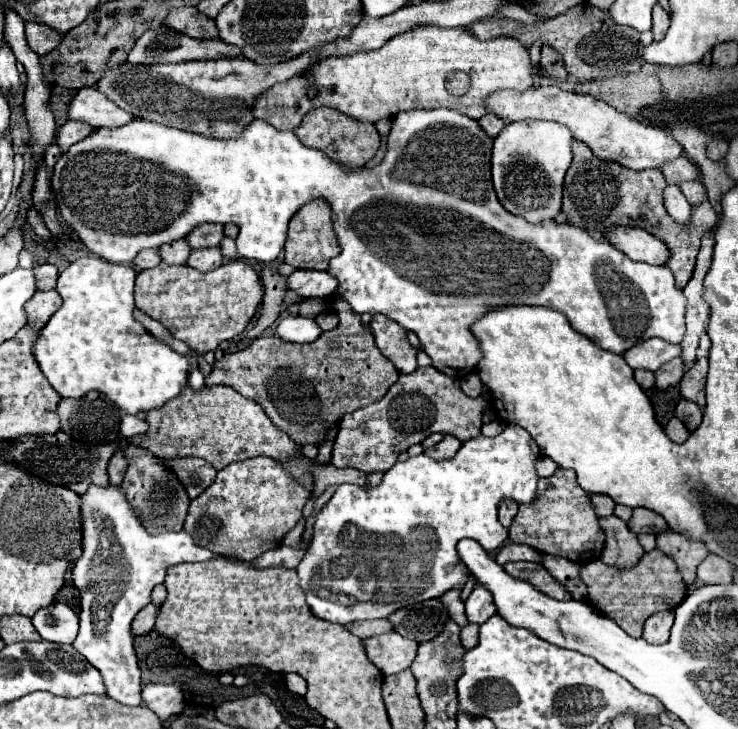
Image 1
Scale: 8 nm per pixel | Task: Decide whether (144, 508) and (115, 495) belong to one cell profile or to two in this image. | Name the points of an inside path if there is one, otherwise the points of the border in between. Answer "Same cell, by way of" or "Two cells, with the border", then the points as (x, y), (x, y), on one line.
Two cells, with the border (121, 485), (121, 488), (126, 492), (126, 499), (149, 534), (157, 535), (170, 531), (180, 532), (184, 529)

